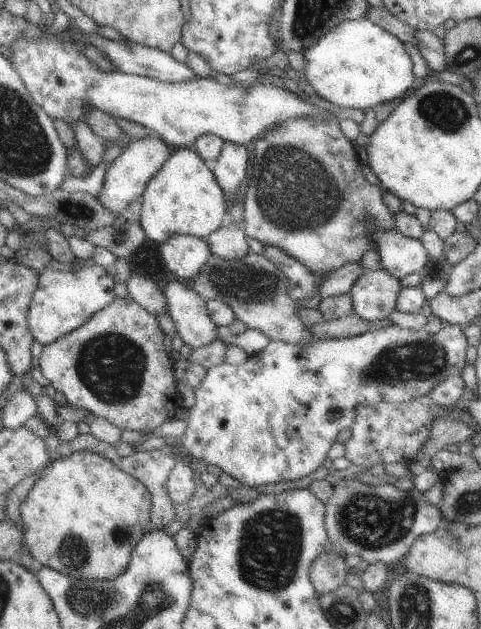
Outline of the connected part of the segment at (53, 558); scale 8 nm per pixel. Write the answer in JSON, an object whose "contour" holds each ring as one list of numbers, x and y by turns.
{"contour":[[81,451,73,453,73,455,65,458,57,459,53,463,49,463,45,469,43,469,43,474,39,477,33,479,34,485,32,489,27,493,27,497,21,503,20,513,23,521,22,531,24,532,24,543,29,549,31,556,42,566,49,567,59,573,75,577,77,579,91,579,91,580,113,580,121,573,125,573,125,569,129,566,130,557,132,555,133,549,137,547,139,541,143,539,143,535,147,533,151,528,151,509,152,509,152,498,147,490,147,487,128,475,124,473,120,468,115,466,109,459,105,459,100,454]]}

